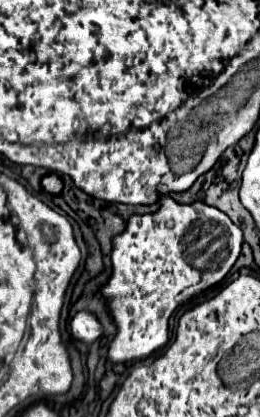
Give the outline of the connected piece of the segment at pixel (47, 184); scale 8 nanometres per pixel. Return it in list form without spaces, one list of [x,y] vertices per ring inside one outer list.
[[[47,174],[47,176],[43,176],[41,186],[43,186],[49,194],[59,194],[61,188],[63,188],[63,182],[61,182],[61,178],[59,178],[57,174]]]

